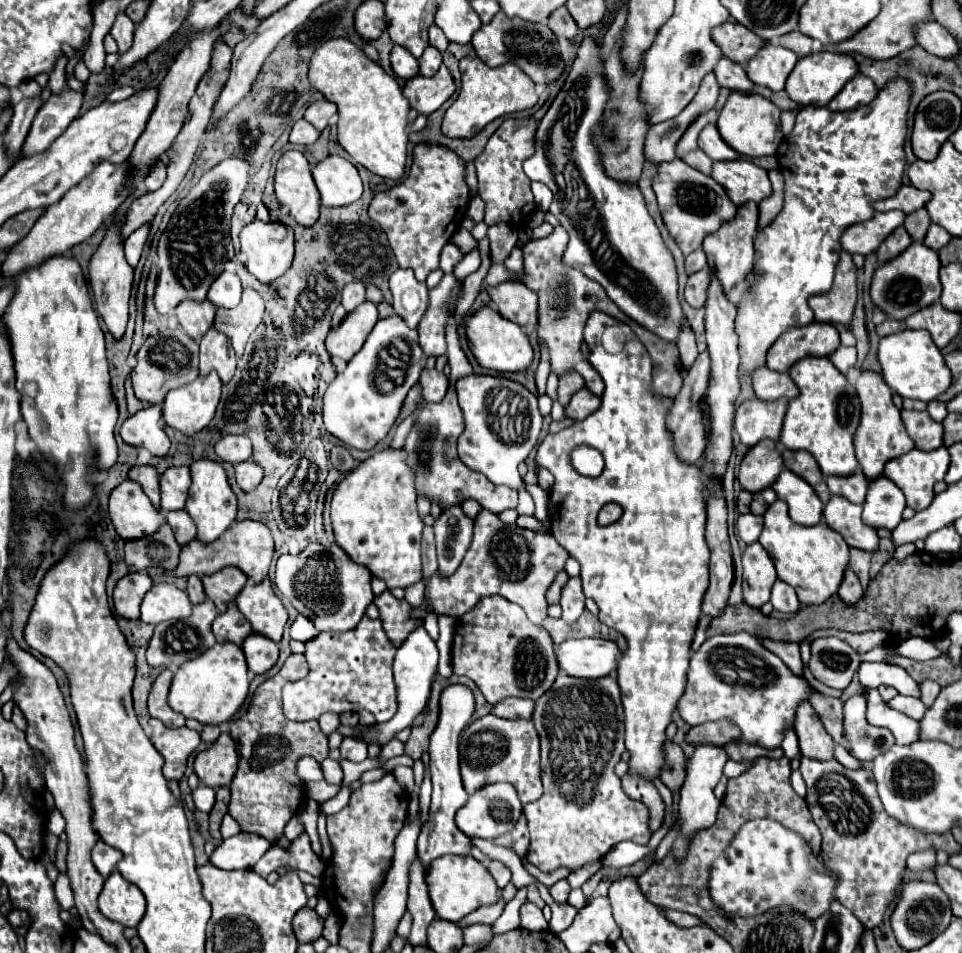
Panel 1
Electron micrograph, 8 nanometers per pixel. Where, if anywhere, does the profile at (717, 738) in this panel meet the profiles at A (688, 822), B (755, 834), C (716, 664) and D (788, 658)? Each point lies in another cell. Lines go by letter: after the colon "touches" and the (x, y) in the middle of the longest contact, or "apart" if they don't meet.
A: touches (709, 744)
B: apart
C: touches (720, 720)
D: apart

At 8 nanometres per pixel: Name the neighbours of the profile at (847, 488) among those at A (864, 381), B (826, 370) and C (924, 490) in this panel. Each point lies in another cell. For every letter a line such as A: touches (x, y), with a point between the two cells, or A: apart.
A: touches (864, 473)
B: touches (843, 476)
C: apart

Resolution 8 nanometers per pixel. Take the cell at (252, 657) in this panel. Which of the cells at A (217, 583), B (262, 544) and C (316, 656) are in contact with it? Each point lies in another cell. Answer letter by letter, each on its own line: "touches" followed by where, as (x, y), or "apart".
A: apart
B: apart
C: apart

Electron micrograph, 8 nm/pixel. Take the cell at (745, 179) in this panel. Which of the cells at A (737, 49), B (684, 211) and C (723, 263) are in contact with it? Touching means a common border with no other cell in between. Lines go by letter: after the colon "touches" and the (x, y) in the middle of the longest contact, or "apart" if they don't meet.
A: apart
B: touches (725, 190)
C: touches (749, 201)

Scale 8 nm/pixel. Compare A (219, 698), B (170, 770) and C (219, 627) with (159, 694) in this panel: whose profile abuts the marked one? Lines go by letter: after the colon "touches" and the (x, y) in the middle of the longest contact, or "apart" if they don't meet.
A: touches (168, 701)
B: touches (165, 724)
C: apart

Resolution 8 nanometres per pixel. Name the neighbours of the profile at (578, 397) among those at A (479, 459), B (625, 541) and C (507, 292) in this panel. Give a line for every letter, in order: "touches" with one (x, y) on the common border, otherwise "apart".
A: apart
B: touches (591, 412)
C: apart

